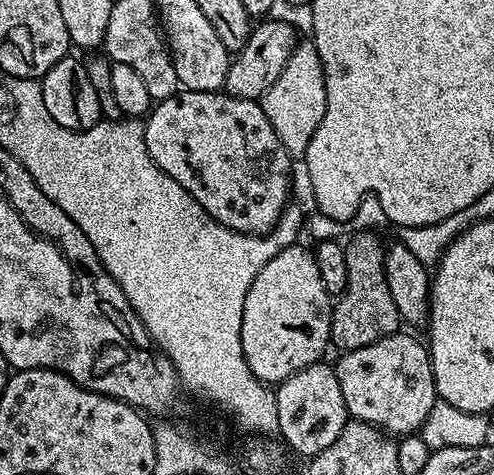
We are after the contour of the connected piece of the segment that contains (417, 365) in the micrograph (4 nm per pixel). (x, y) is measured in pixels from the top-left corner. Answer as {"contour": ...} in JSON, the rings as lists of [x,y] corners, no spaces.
{"contour":[[[404,334],[382,337],[382,341],[374,341],[374,345],[345,351],[334,363],[349,416],[357,423],[379,427],[393,437],[419,432],[430,409],[438,402],[427,346],[414,336]]]}

